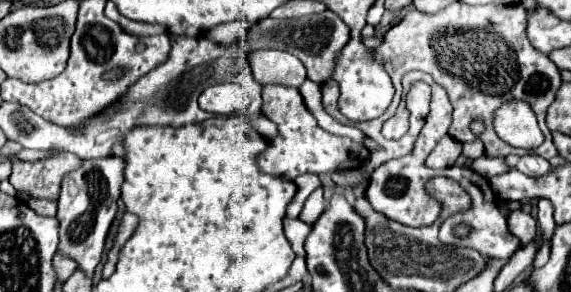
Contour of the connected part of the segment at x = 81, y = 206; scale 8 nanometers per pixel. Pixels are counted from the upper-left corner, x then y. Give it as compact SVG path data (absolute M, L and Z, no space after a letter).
M93 158L83 160L79 168L63 176L59 200L57 200L57 220L59 220L59 252L77 262L77 268L87 276L93 276L95 266L101 260L107 230L117 214L117 200L121 194L121 158Z

